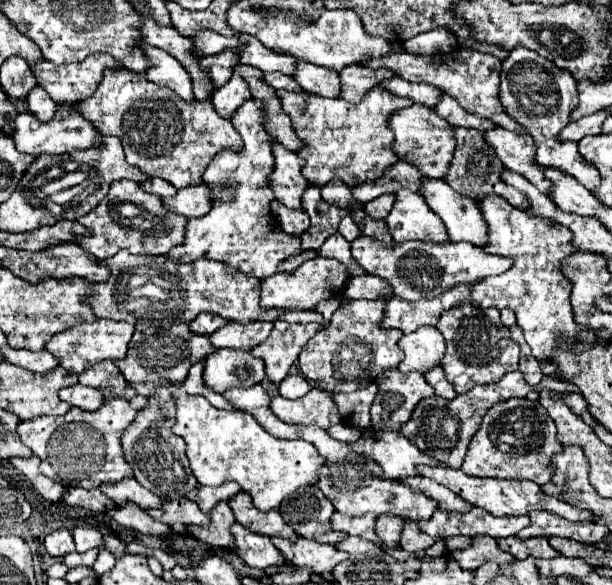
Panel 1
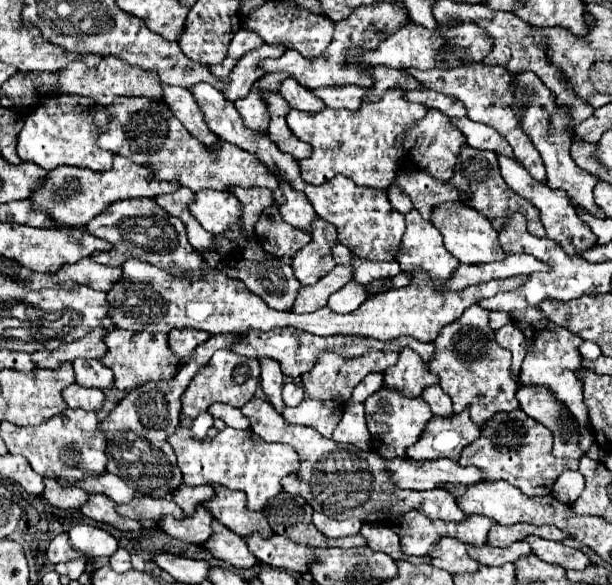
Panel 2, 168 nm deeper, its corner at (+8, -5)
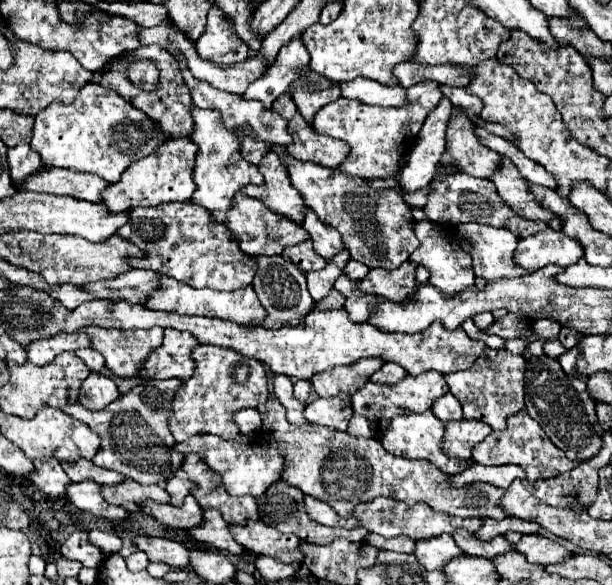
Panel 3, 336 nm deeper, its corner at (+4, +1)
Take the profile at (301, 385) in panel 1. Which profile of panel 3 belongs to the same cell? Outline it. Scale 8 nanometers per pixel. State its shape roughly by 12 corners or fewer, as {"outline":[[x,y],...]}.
{"outline":[[310,381],[294,383],[294,397],[306,403],[310,399]]}

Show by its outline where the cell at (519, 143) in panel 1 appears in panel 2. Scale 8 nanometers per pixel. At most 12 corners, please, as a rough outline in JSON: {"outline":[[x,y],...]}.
{"outline":[[498,155],[510,189],[540,209],[546,235],[570,255],[596,245],[566,191]]}

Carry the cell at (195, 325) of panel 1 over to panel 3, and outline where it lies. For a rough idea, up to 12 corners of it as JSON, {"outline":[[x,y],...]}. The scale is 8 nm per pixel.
{"outline":[[164,329],[138,369],[142,379],[188,381],[198,341]]}

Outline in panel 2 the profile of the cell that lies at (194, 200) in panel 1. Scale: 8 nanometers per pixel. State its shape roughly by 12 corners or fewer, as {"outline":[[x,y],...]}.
{"outline":[[214,189],[194,193],[188,211],[210,233],[240,243],[240,203]]}

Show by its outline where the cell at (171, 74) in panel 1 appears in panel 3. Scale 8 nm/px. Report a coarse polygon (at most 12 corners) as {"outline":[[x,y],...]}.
{"outline":[[194,107],[200,147],[192,203],[226,211],[244,185],[262,185],[224,129],[218,109]]}

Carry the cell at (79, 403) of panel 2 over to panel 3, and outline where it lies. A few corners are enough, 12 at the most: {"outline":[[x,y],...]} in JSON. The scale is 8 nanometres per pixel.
{"outline":[[102,373],[84,379],[78,401],[104,409],[118,397],[114,379]]}

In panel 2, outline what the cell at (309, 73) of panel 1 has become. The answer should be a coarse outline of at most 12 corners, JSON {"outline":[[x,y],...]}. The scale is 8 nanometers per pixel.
{"outline":[[358,85],[322,87],[312,93],[326,107],[360,109],[364,89]]}

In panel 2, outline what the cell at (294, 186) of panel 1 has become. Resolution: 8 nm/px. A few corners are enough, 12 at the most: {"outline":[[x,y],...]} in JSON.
{"outline":[[280,179],[282,219],[308,231],[316,217],[302,191]]}

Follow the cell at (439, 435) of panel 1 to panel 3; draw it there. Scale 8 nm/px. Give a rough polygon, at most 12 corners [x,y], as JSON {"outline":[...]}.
{"outline":[[450,421],[444,451],[470,459],[492,429],[480,421]]}

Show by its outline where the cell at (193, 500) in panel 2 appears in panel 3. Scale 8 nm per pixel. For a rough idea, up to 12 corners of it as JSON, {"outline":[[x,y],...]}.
{"outline":[[178,469],[166,483],[172,505],[180,505],[192,481]]}

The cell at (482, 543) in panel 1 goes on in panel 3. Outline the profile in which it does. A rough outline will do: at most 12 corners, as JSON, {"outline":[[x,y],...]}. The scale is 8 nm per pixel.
{"outline":[[450,535],[416,541],[414,555],[426,569],[442,569],[460,555]]}

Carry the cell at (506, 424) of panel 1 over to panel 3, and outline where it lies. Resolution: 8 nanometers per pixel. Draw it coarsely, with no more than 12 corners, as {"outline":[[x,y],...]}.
{"outline":[[524,411],[476,445],[482,465],[520,465],[528,481],[572,463]]}

